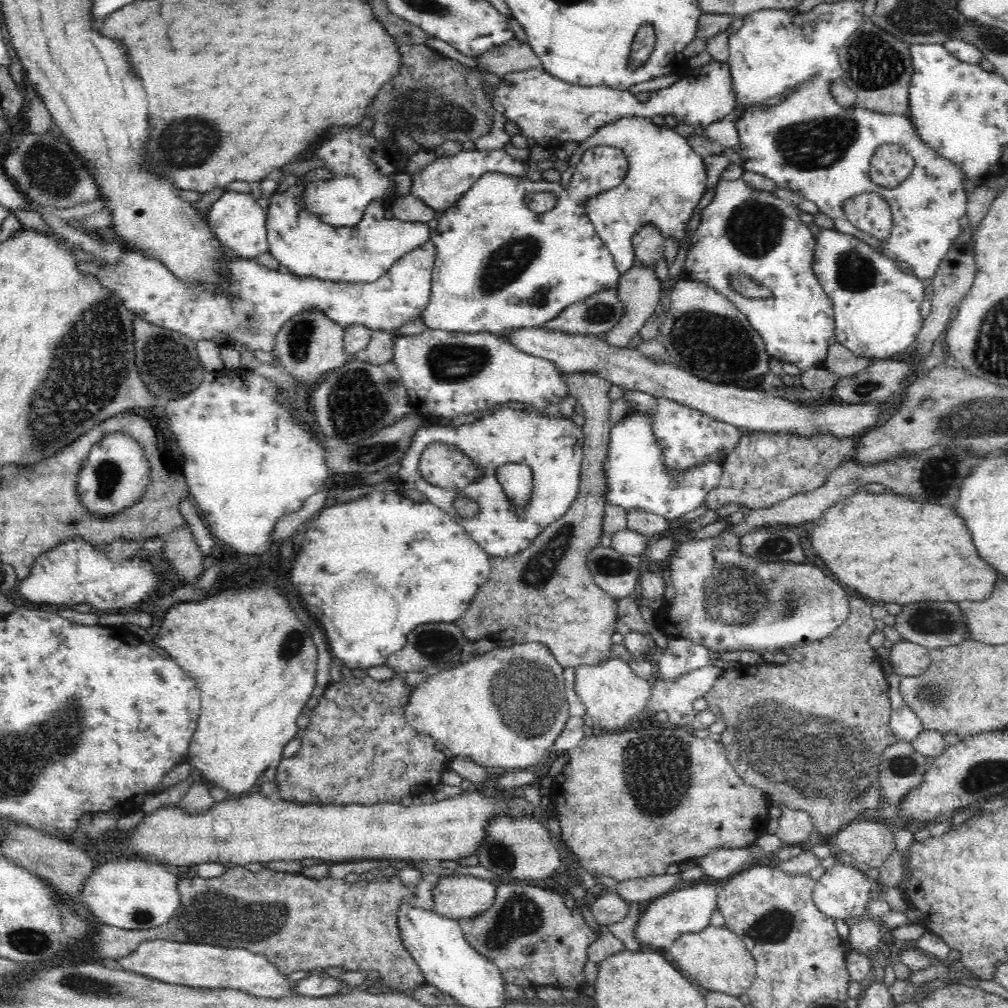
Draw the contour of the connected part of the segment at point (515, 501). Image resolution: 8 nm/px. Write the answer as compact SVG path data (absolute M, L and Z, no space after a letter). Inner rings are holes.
M508 464L498 470L496 478L515 509L522 512L530 502L532 470L526 465Z

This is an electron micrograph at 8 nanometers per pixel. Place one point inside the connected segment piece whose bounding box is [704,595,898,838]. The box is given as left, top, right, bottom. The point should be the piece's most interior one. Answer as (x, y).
(836, 701)

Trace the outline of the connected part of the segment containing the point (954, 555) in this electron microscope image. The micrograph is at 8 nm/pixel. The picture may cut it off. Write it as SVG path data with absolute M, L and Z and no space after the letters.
M861 489L827 508L823 516L822 520L818 520L820 524L816 522L808 528L811 545L816 548L818 556L824 560L830 572L836 574L838 582L862 596L894 604L922 600L960 603L986 600L994 590L998 574L978 556L978 550L970 540L970 530L966 530L966 522L952 506L915 502L889 491L873 494Z

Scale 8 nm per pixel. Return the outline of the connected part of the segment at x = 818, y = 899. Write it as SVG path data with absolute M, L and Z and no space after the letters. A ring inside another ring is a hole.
M837 861L835 865L826 868L824 874L817 880L813 890L813 901L818 910L830 918L858 918L864 914L868 902L873 897L874 888L875 885L867 879L865 868Z

